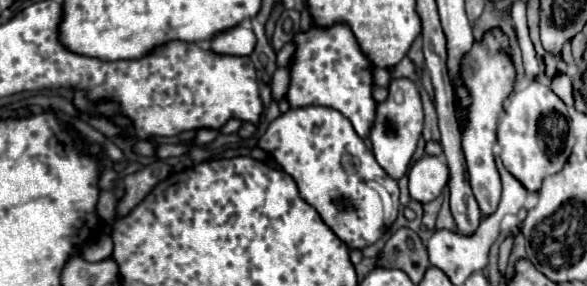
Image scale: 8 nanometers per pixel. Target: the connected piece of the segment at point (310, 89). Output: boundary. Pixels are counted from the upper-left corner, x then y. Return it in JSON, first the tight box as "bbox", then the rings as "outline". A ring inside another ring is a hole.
{"bbox":[287,22,377,138],"outline":[[[337,22],[333,26],[317,26],[311,24],[307,32],[297,32],[295,38],[295,54],[289,66],[291,82],[287,88],[287,102],[291,108],[303,108],[303,106],[327,106],[343,116],[347,116],[355,128],[355,132],[361,138],[369,138],[369,128],[373,128],[373,108],[377,108],[377,102],[373,98],[373,64],[357,44],[357,38],[353,36],[349,24]]]}

